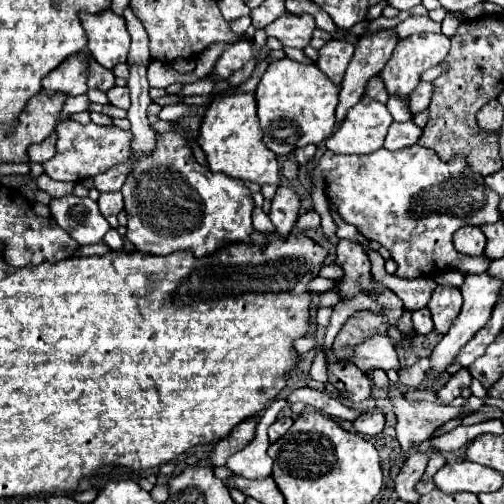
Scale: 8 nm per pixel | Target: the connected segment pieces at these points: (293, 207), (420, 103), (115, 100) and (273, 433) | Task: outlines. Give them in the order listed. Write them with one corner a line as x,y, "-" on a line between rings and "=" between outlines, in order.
280,186
276,196
272,198
272,206
268,212
268,216
280,236
288,236
288,232
292,232
292,228
298,220
298,212
300,212
298,194
286,186
=
420,82
420,88
416,88
416,92
412,94
412,100
410,100
412,116
416,116
416,114
420,114
422,110
428,108
430,96
432,96
432,84
430,82
=
114,86
108,90
108,102
118,106
118,108
130,108
130,100
128,100
128,88
120,88
120,86
=
280,418
280,420
276,420
270,428
268,428
268,436
270,436
270,442
274,444
276,440
280,440
286,432
288,432
288,428
292,426
292,418

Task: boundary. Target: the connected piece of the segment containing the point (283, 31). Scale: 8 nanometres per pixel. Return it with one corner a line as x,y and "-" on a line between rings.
284,12
278,20
266,26
268,36
278,38
284,46
292,46
298,50
304,50
310,44
312,32
316,28
316,22
310,14
290,14

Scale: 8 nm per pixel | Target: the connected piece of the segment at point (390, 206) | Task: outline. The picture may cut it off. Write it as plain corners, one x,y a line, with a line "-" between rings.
418,144
408,146
404,150
396,150
396,152
380,148
372,154
336,154
336,152
326,150
316,170
312,172
312,184
328,192
330,200
338,206
338,214
348,224
354,224
362,236
366,236
368,240
376,240
384,248
390,250
394,262
398,264
396,276
400,278
430,276
432,272
438,272
438,270
440,272
458,270
462,274
480,274
490,266
486,258
464,256
456,252
452,244
452,234
458,228
482,226
482,224
490,224
502,218
498,210
500,196
496,196
496,192
492,192
484,184
484,176
474,172
464,162
464,158
454,156
450,162
442,162
440,156
432,148
424,148

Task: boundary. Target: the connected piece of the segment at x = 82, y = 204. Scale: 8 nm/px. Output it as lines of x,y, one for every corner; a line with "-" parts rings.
66,194
62,198
52,198
48,206
60,228
70,232
80,244
98,244
110,230
110,224
100,216
98,204
92,198

